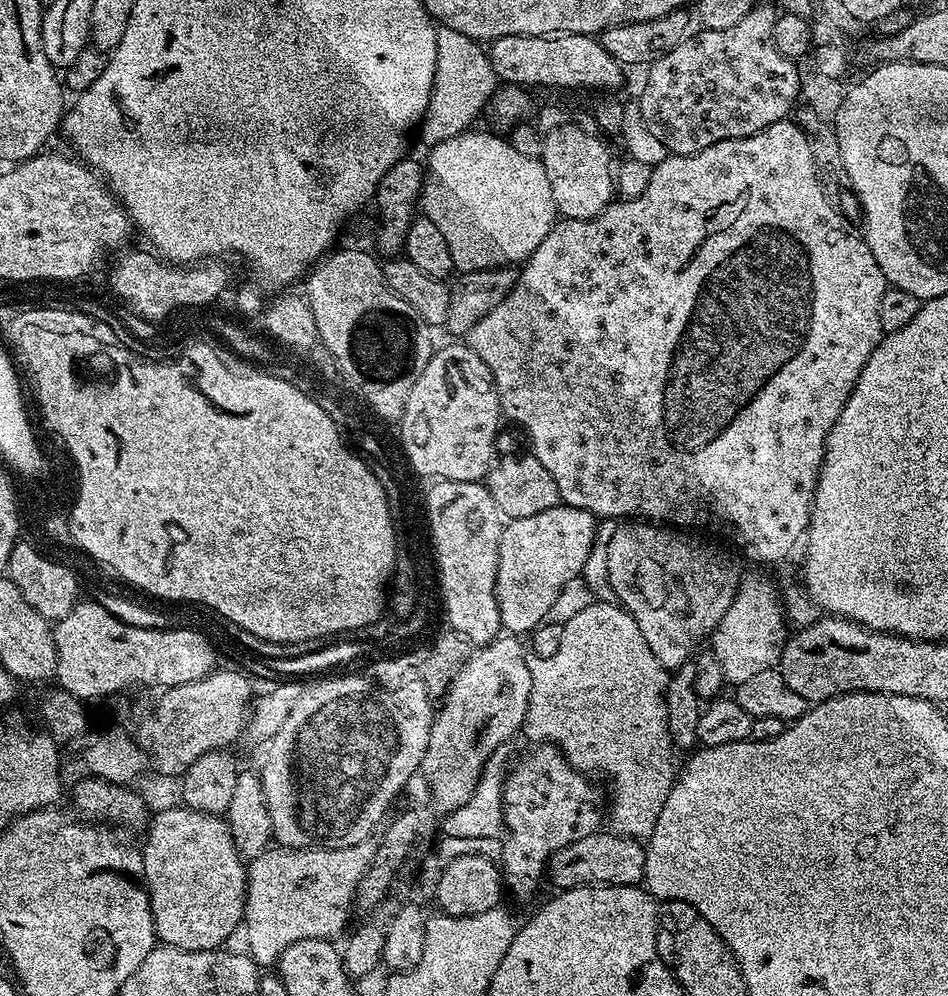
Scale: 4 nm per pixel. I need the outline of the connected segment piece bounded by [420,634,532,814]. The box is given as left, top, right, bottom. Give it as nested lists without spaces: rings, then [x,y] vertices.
[[[502,634],[488,645],[481,647],[478,654],[472,655],[461,665],[451,686],[445,693],[445,705],[433,715],[431,732],[427,742],[424,761],[421,764],[421,775],[425,776],[430,786],[430,798],[440,814],[453,812],[462,806],[473,793],[474,786],[480,780],[484,763],[495,751],[501,749],[506,738],[512,737],[523,727],[525,712],[528,709],[530,696],[530,662],[521,640],[514,634]]]

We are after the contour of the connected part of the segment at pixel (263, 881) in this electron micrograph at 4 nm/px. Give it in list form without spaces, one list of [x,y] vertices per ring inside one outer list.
[[[367,843],[349,848],[282,848],[269,847],[267,852],[247,865],[248,900],[244,904],[243,931],[248,931],[247,955],[257,965],[275,965],[286,946],[302,942],[306,938],[332,940],[348,924],[348,911],[353,911],[358,882],[366,874],[372,852]]]

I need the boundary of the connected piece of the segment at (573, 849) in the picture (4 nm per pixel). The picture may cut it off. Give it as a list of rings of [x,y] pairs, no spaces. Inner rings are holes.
[[[604,831],[591,832],[586,838],[578,838],[570,846],[552,853],[546,865],[546,876],[557,884],[557,889],[598,884],[639,885],[643,881],[645,845],[630,836]]]

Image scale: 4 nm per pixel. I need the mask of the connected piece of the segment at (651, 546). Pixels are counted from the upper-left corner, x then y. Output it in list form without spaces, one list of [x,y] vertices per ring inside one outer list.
[[[634,520],[617,525],[614,536],[607,543],[610,589],[620,606],[627,609],[638,623],[654,656],[669,670],[687,663],[700,640],[711,635],[729,609],[742,579],[741,561],[735,555],[732,557],[714,545],[691,536],[691,533],[682,530]]]

